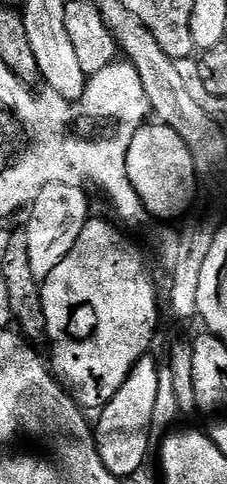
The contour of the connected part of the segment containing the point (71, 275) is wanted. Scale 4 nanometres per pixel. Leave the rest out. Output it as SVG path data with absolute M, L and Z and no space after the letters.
M98 217L91 218L90 222L84 225L84 233L80 233L80 238L76 240L76 245L72 245L72 253L52 269L52 273L46 278L40 287L42 293L42 304L44 305L44 317L46 318L46 339L50 343L49 362L52 364L52 371L55 376L64 384L70 396L74 398L75 403L83 409L101 409L106 406L112 397L124 385L128 373L140 361L142 356L151 350L150 342L154 339L154 330L158 327L158 291L154 288L154 283L150 280L150 275L146 272L146 263L142 260L142 255L138 252L138 247L134 243L129 243L116 228L110 223Z

